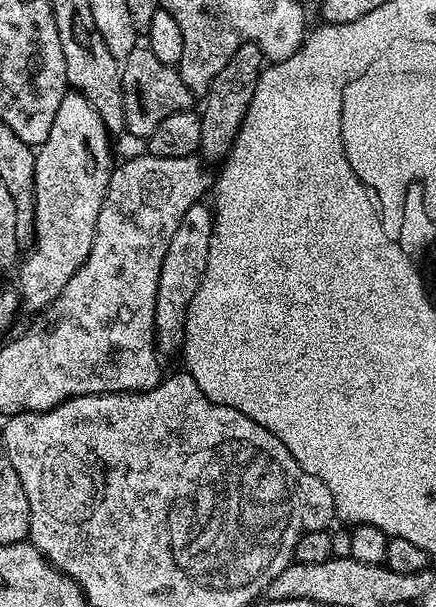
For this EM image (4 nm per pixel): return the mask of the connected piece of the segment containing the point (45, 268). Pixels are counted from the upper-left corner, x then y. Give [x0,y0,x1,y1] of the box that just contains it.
[16,91,115,311]

